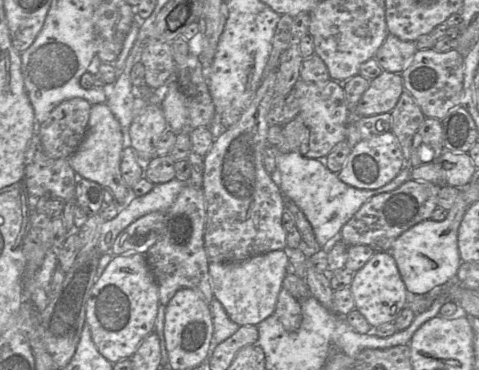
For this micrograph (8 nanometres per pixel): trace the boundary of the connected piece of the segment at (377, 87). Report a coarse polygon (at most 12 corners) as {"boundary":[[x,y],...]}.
{"boundary":[[383,70],[352,118],[391,113],[403,90],[401,74]]}

